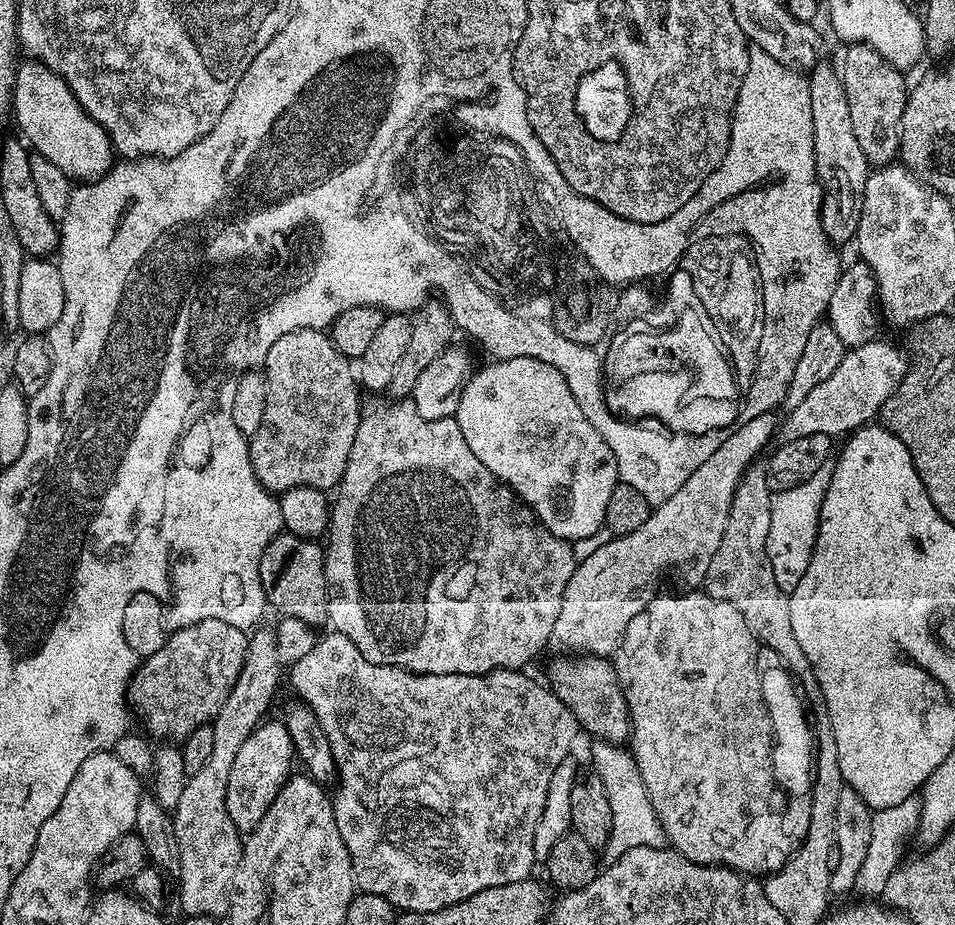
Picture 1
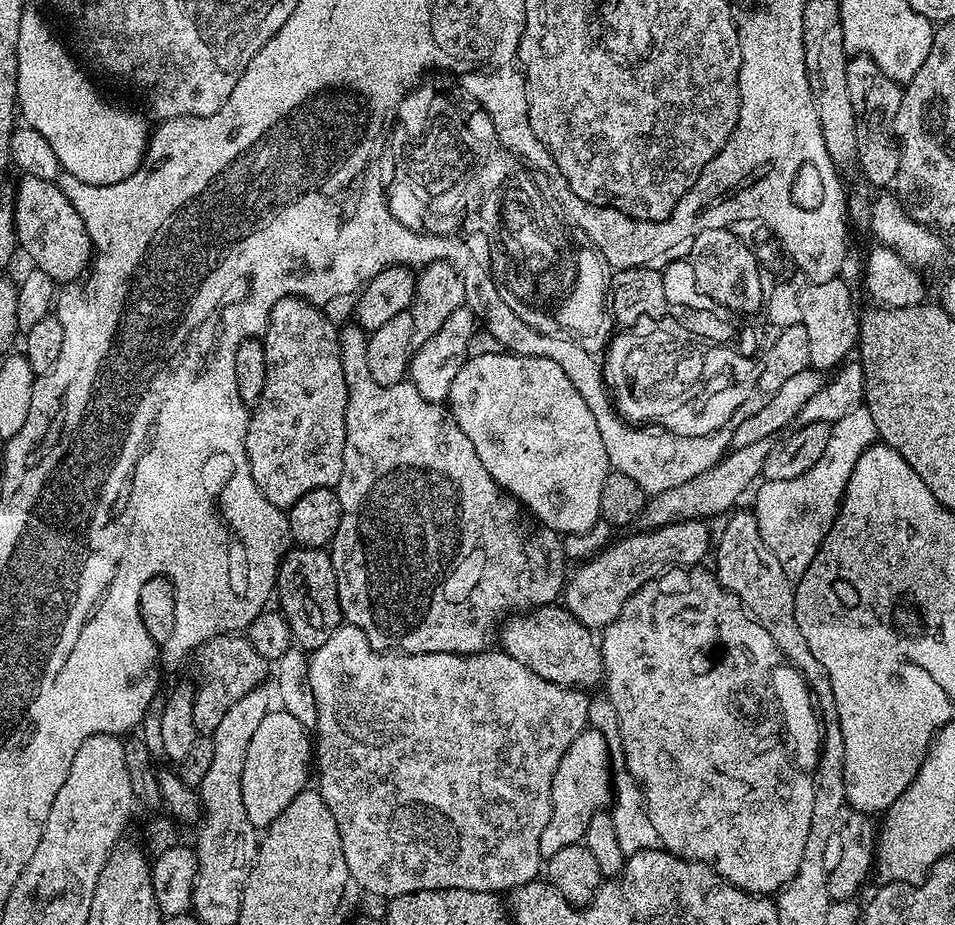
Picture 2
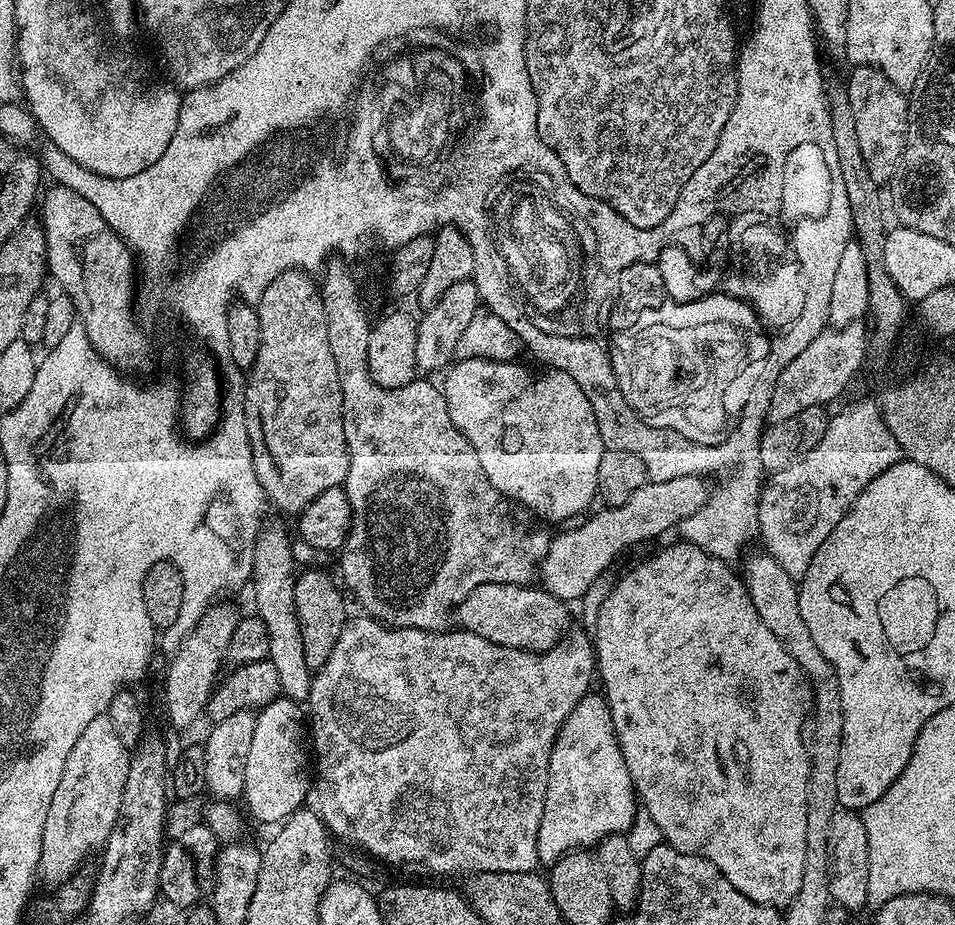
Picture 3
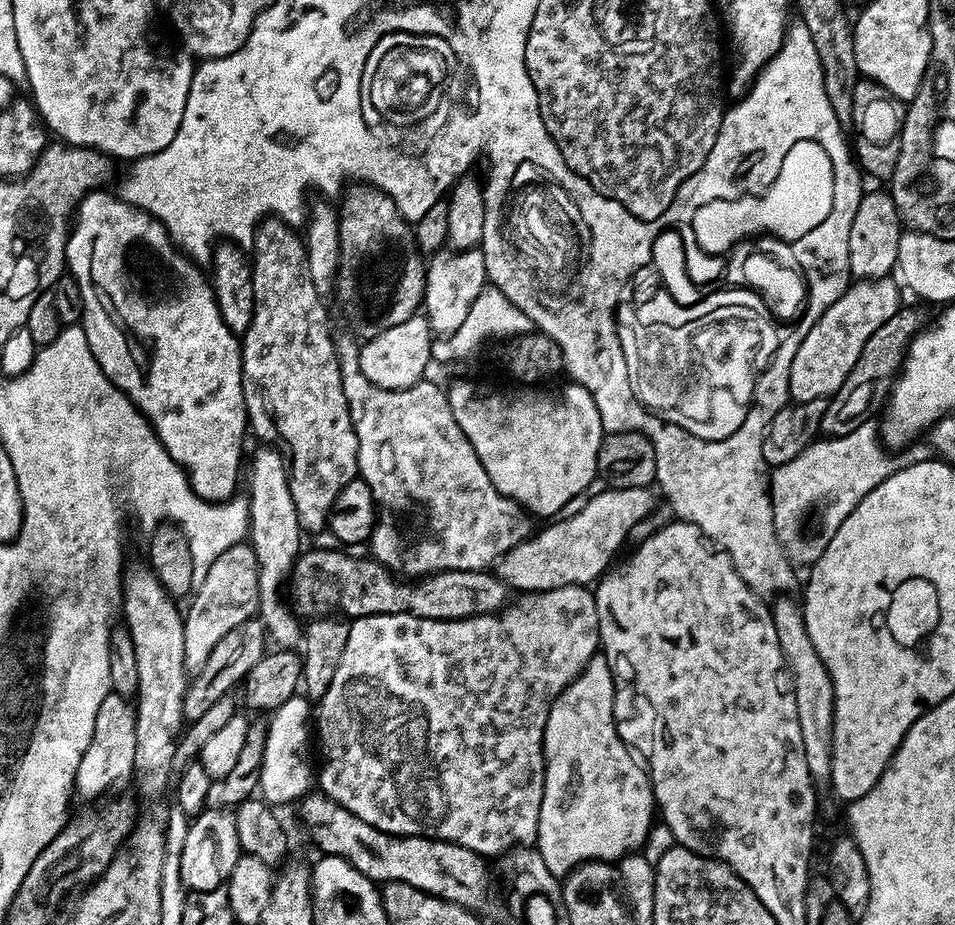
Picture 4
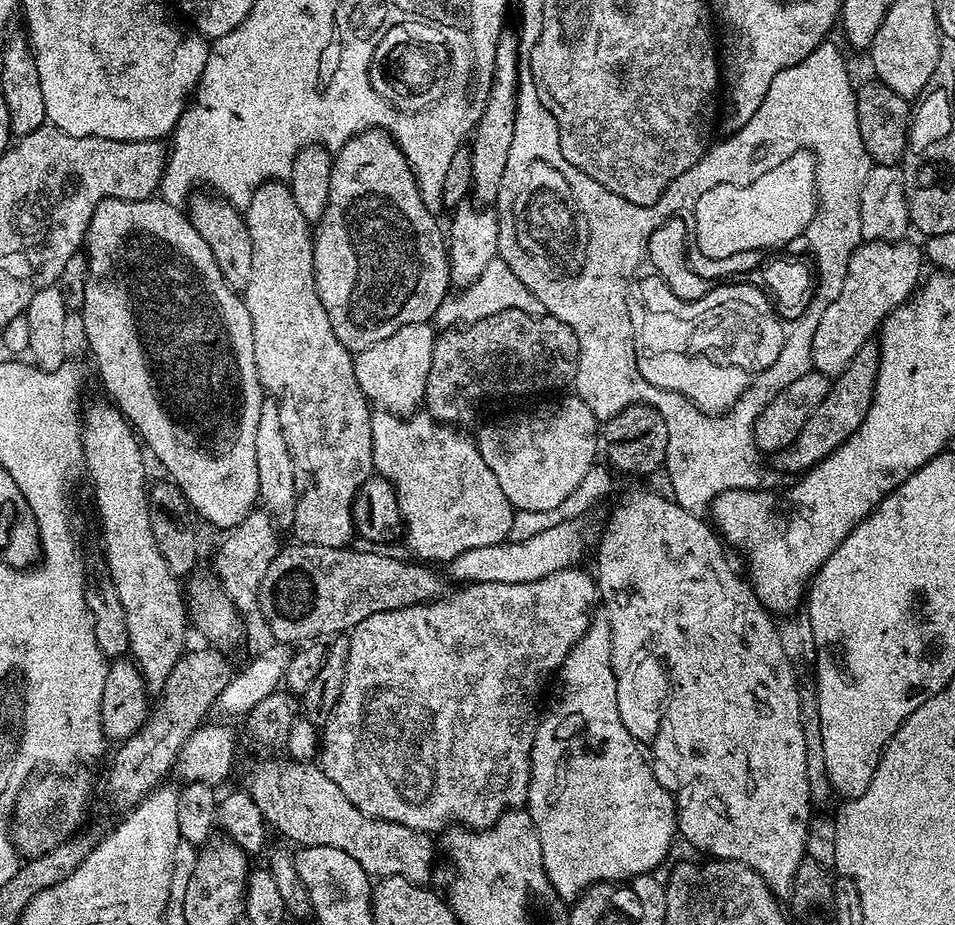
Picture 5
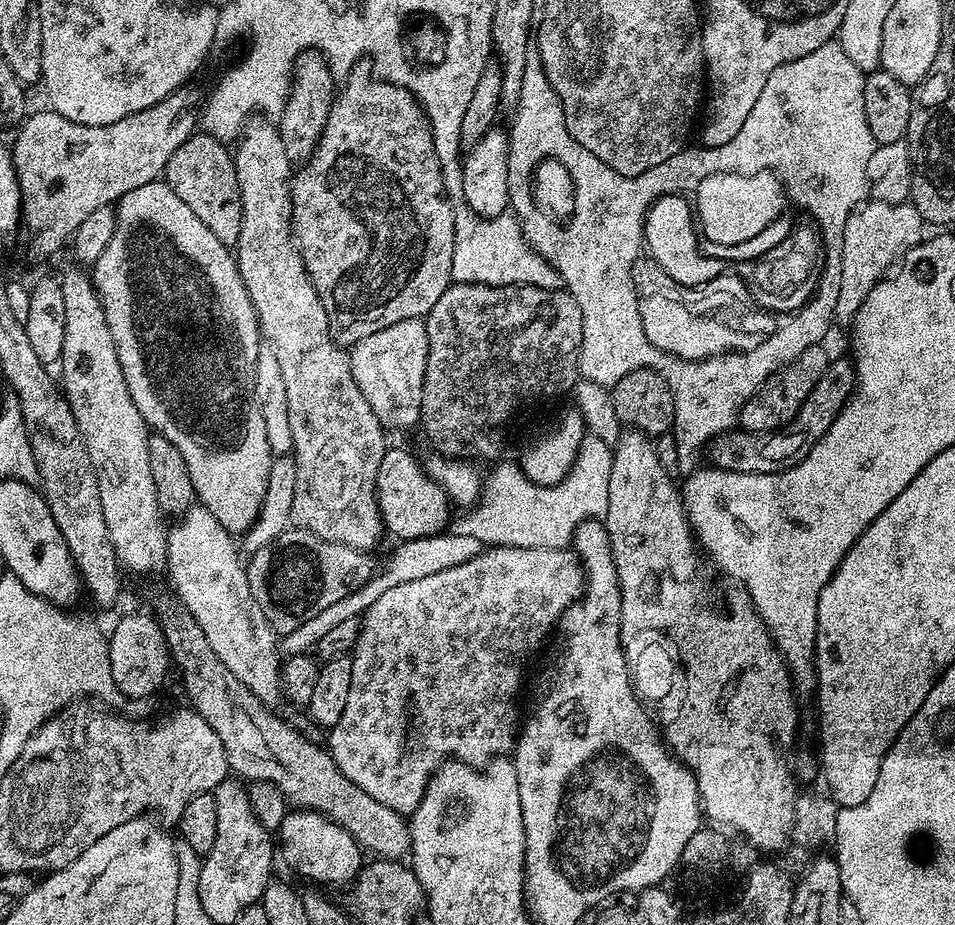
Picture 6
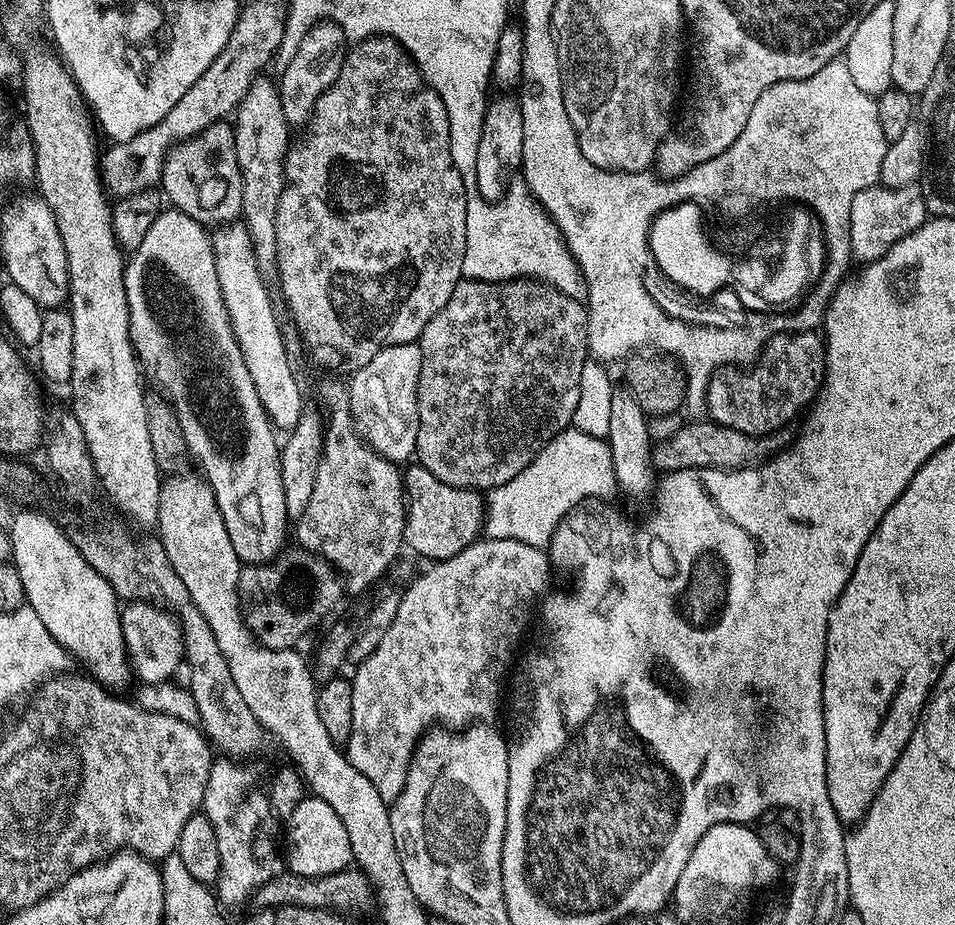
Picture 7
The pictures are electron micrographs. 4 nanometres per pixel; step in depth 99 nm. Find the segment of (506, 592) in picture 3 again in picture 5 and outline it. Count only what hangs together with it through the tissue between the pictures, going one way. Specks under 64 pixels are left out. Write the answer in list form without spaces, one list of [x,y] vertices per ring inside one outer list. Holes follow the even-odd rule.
[[[292,542],[292,545],[289,546],[289,548],[286,548],[286,546],[281,547],[279,549],[279,552],[277,556],[274,558],[273,562],[270,564],[270,566],[266,569],[266,576],[262,580],[261,588],[260,588],[260,598],[259,598],[259,615],[264,615],[264,620],[266,623],[268,623],[268,628],[270,631],[272,631],[271,639],[273,641],[286,644],[289,646],[296,646],[299,645],[301,642],[316,642],[319,641],[321,638],[326,638],[322,636],[328,636],[327,638],[335,637],[337,634],[344,634],[347,633],[349,630],[356,628],[358,626],[358,622],[362,622],[367,616],[370,614],[378,614],[379,612],[385,612],[386,610],[396,610],[398,608],[405,608],[406,606],[410,606],[411,604],[426,604],[430,600],[438,600],[441,599],[445,595],[446,587],[444,588],[444,580],[442,577],[439,576],[438,573],[435,572],[435,567],[429,566],[427,563],[424,562],[413,562],[411,559],[408,560],[399,560],[396,556],[383,556],[383,551],[380,550],[368,550],[372,552],[355,552],[355,547],[352,546],[345,546],[343,548],[335,548],[334,546],[314,546],[313,544],[301,544],[299,542]]]

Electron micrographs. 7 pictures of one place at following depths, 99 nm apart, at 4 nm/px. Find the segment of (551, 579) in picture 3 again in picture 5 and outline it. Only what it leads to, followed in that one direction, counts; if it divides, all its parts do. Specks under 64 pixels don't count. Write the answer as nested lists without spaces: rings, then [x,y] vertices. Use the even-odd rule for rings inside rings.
[[[568,521],[544,530],[526,540],[507,540],[494,546],[480,546],[464,551],[458,558],[449,561],[451,576],[457,583],[482,582],[528,582],[548,577],[560,569],[577,565],[584,550],[584,536],[579,523]]]

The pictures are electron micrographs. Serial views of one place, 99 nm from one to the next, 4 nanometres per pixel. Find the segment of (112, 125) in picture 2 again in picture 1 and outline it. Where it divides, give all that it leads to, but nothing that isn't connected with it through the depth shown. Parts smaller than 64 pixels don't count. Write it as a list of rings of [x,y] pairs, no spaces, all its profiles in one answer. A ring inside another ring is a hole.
[[[25,59],[16,69],[12,116],[14,124],[20,127],[19,135],[39,155],[50,158],[50,162],[54,162],[54,166],[58,166],[58,170],[62,170],[69,180],[95,182],[112,171],[114,149],[106,130],[88,116],[68,83],[38,60]]]

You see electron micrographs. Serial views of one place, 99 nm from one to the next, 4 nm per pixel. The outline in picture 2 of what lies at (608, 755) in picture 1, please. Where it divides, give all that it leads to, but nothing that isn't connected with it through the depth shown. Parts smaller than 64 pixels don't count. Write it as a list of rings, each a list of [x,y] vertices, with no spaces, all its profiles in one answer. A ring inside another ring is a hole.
[[[600,692],[600,694],[589,697],[587,706],[588,725],[606,738],[609,752],[612,756],[613,762],[613,799],[612,799],[612,821],[614,828],[617,831],[618,844],[625,856],[634,853],[640,853],[642,850],[654,849],[659,847],[660,839],[658,832],[651,825],[649,812],[645,808],[645,798],[640,790],[640,785],[636,779],[629,774],[629,770],[625,767],[624,752],[621,750],[621,726],[618,722],[618,712],[614,708],[614,704],[610,702],[607,693]]]

